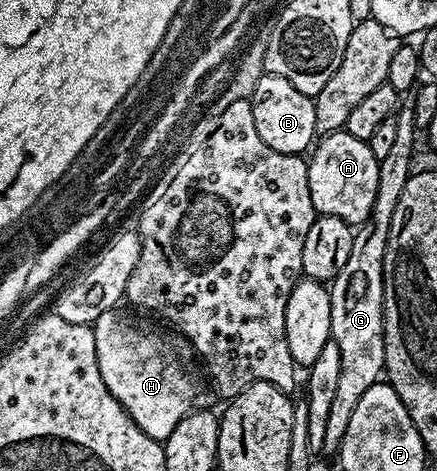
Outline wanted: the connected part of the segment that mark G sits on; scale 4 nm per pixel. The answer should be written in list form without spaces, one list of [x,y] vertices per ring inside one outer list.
[[[411,100],[400,103],[395,115],[395,141],[391,152],[379,160],[379,192],[375,192],[375,204],[371,204],[371,216],[356,227],[351,256],[347,256],[347,264],[333,277],[329,286],[331,296],[331,341],[339,348],[339,381],[335,387],[335,400],[331,400],[331,412],[327,412],[327,432],[325,433],[324,453],[336,455],[341,449],[341,441],[347,432],[347,424],[351,424],[351,412],[355,412],[355,404],[363,397],[363,392],[375,383],[382,381],[385,372],[385,289],[383,288],[383,252],[387,252],[387,236],[391,232],[391,216],[395,216],[395,204],[399,204],[399,196],[403,192],[403,184],[407,184],[410,174],[414,173],[413,145],[417,142],[419,131],[415,124],[415,104]]]

